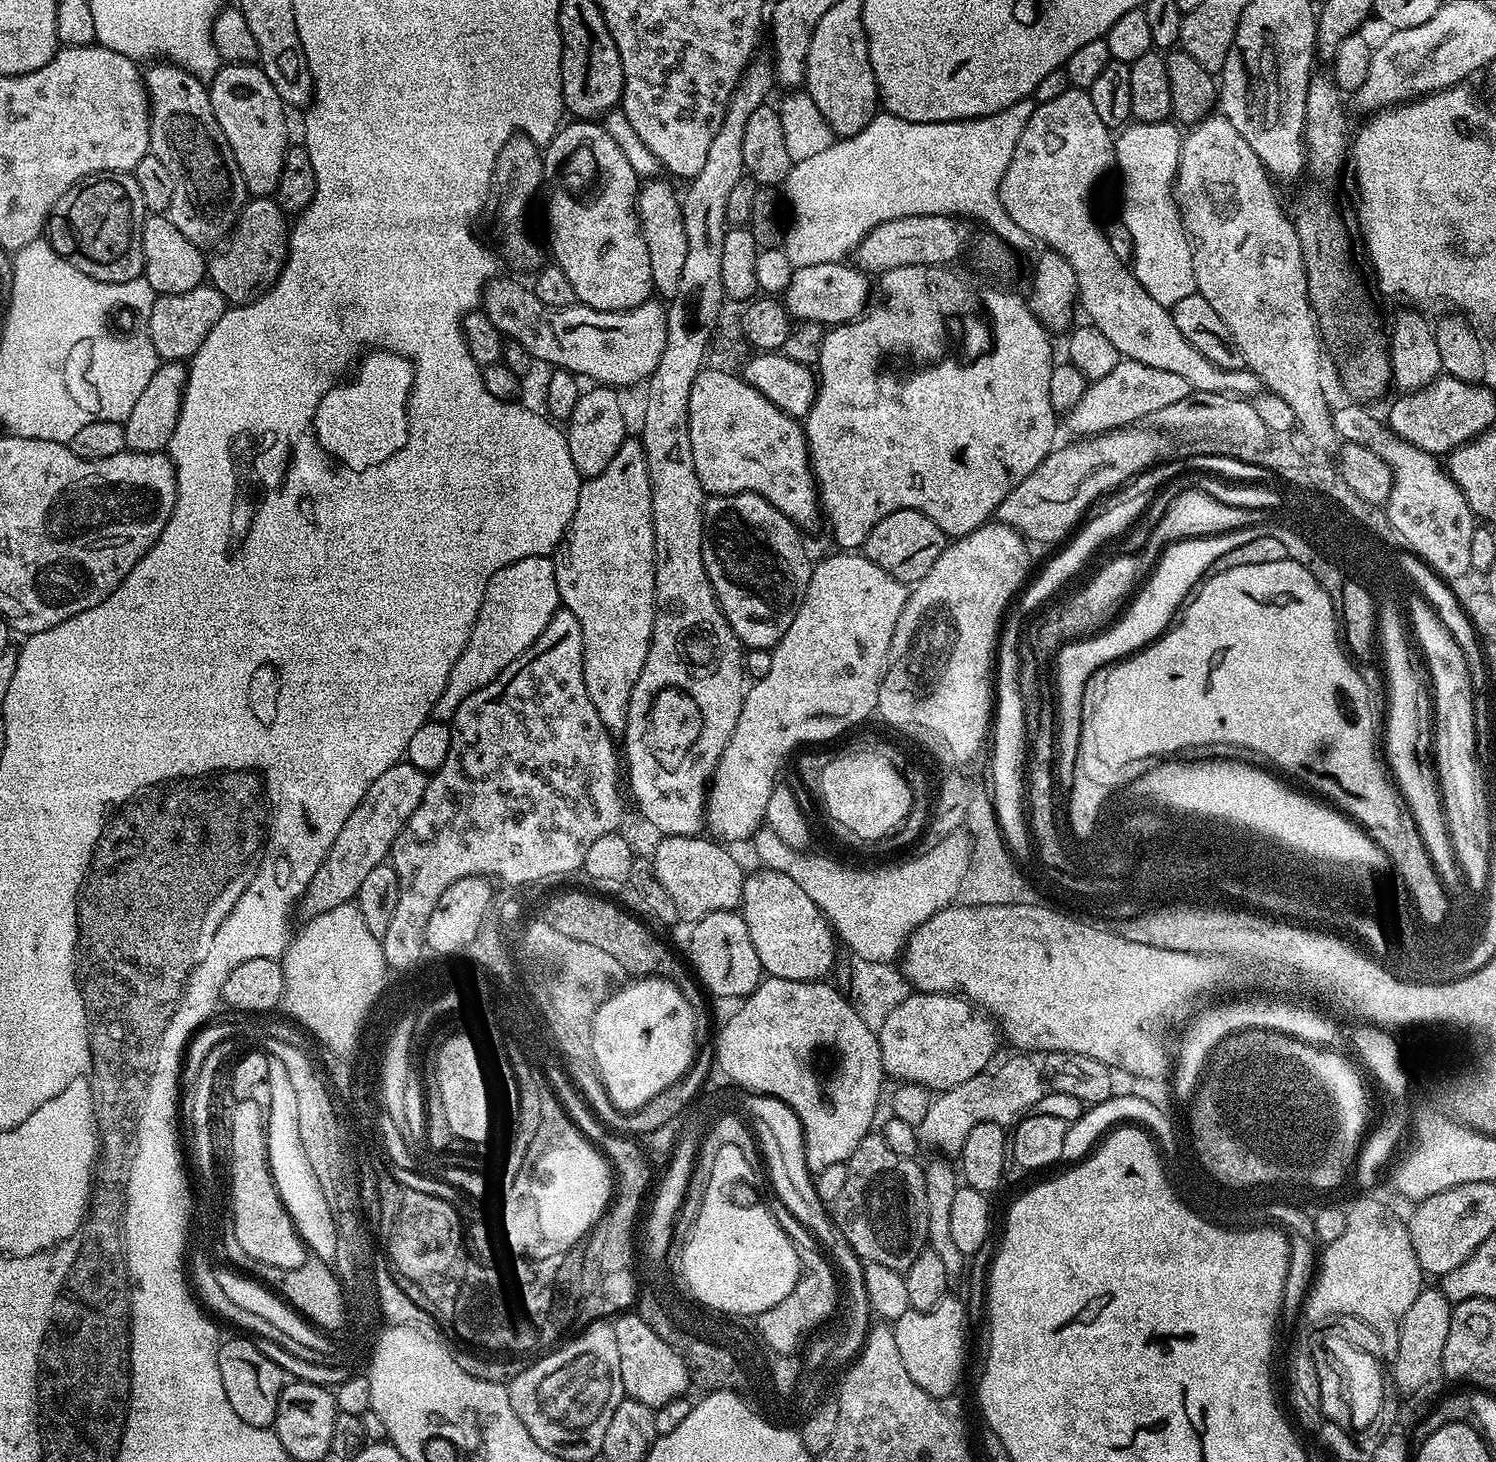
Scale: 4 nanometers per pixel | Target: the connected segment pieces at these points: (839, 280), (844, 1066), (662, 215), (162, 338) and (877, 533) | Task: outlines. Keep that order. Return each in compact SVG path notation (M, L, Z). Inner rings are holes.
M822 262L822 266L797 268L782 293L782 303L796 322L809 320L825 326L848 324L864 315L869 307L868 280L860 268L848 262Z
M768 976L725 1022L716 1040L715 1063L735 1079L738 1088L778 1098L798 1114L804 1131L806 1166L812 1174L826 1170L826 1166L847 1164L858 1150L858 1142L873 1131L880 1091L886 1083L879 1035L866 1026L853 1001L843 994L828 982Z
M648 182L641 187L636 197L636 215L640 218L640 229L646 238L646 250L650 250L653 289L657 293L661 292L661 297L670 298L678 290L686 263L686 226L680 209L682 200L670 185L652 183L656 182Z
M211 283L200 284L194 290L186 290L186 294L157 295L154 306L150 310L148 333L150 342L154 342L154 350L161 361L188 362L192 355L206 342L206 334L214 330L214 322L222 318L226 307L223 294Z
M899 508L894 510L894 514L886 514L886 518L882 518L882 522L874 526L874 530L870 530L862 545L862 554L870 562L874 562L874 566L882 566L886 574L898 578L903 584L911 585L921 580L930 570L930 566L938 562L945 547L944 532L934 521L926 518L926 514L918 510Z

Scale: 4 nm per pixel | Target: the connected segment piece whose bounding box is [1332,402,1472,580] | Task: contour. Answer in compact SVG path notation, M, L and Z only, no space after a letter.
M1348 403L1352 404L1344 404L1341 408L1338 406L1332 408L1332 425L1336 431L1336 436L1349 444L1365 444L1370 451L1378 454L1378 458L1382 458L1382 462L1386 462L1392 468L1394 483L1388 495L1386 513L1397 537L1443 579L1451 580L1450 578L1460 578L1465 573L1468 574L1471 571L1469 566L1469 538L1472 529L1472 515L1465 495L1462 494L1457 484L1449 478L1445 467L1441 461L1439 464L1437 461L1439 459L1433 453L1419 449L1418 446L1396 436L1381 417L1379 420L1378 417L1371 416L1364 409L1367 407L1363 403Z

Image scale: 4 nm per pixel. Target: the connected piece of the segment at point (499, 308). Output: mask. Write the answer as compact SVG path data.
M500 279L489 280L484 288L482 310L490 318L490 322L494 322L501 336L513 340L523 351L525 348L534 359L541 360L544 364L553 364L553 369L575 372L580 378L589 376L597 385L625 390L624 388L638 383L639 380L640 383L647 381L658 366L662 352L666 350L668 314L665 305L659 304L659 299L649 298L644 304L617 312L594 310L579 302L571 304L569 308L547 308L527 283L519 284L516 280Z

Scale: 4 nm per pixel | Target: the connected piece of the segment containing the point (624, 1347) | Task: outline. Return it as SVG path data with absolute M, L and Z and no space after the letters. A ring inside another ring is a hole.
M617 1315L612 1329L618 1342L618 1362L622 1366L622 1386L627 1399L637 1400L655 1410L689 1391L685 1357L664 1342L639 1315Z

